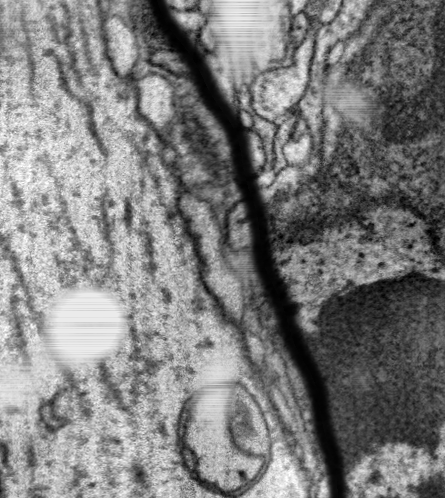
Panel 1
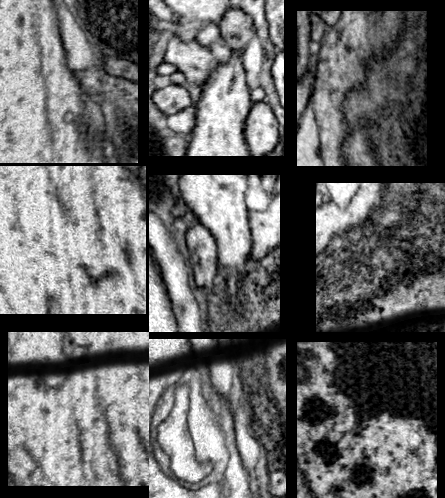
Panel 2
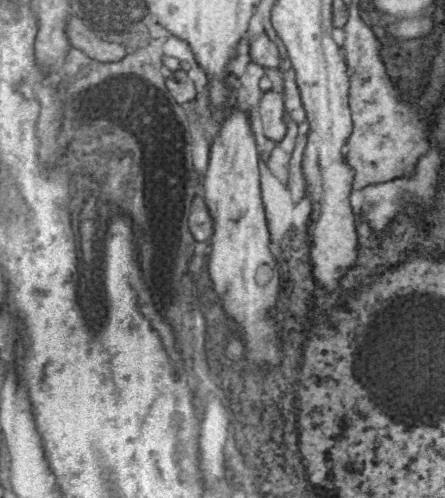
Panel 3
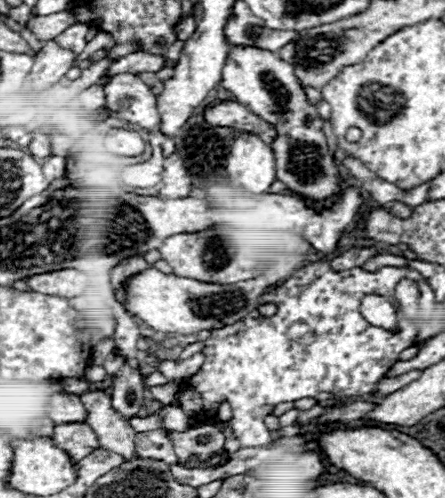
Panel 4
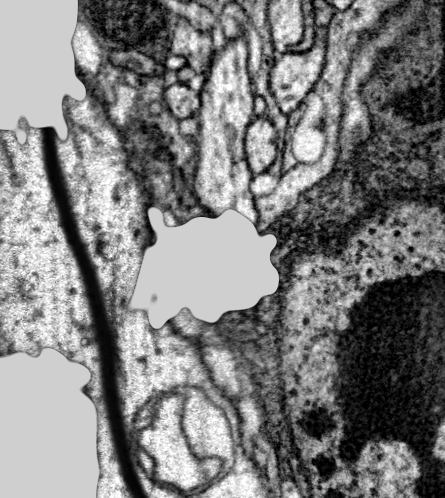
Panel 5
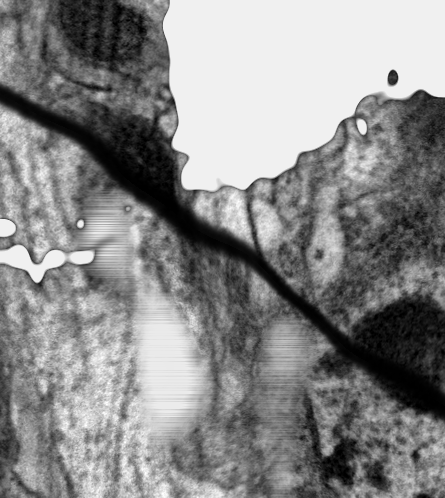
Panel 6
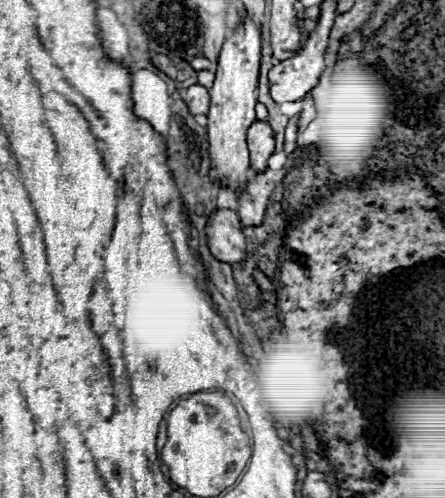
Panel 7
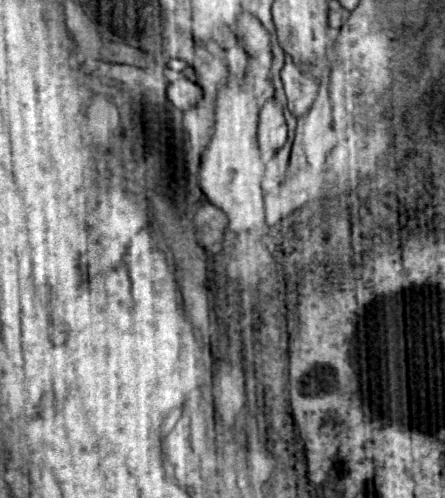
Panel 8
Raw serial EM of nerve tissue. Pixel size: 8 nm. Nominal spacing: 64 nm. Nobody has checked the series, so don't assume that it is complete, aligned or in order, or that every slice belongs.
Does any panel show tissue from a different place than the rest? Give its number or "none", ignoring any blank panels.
4

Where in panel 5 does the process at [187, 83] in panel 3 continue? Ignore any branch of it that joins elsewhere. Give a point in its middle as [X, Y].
[182, 102]

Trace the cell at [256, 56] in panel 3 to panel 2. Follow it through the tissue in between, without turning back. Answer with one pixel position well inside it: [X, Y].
[234, 25]

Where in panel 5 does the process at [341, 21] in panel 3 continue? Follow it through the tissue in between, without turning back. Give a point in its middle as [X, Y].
[324, 12]

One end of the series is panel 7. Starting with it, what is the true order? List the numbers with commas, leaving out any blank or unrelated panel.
7, 1, 5, 2, 8, 6, 3

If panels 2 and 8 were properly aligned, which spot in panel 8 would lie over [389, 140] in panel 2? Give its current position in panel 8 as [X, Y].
[405, 108]

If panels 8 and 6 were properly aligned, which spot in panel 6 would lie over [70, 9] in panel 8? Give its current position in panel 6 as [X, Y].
[51, 30]

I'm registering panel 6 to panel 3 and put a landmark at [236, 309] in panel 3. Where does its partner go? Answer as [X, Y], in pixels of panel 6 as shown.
[254, 307]

